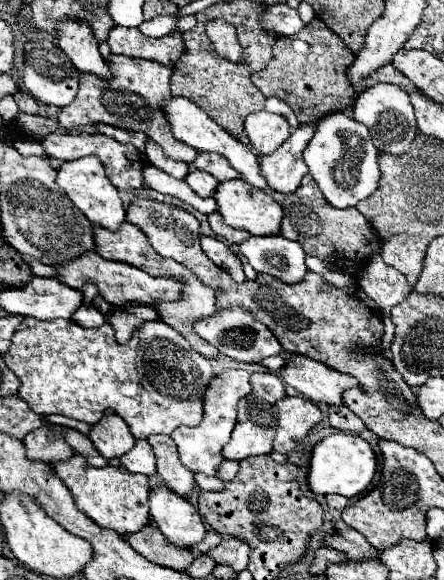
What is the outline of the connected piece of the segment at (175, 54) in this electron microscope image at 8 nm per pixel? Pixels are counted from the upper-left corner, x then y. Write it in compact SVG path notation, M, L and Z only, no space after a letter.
M115 26L109 34L109 46L113 54L123 54L129 58L147 58L159 60L159 64L173 68L179 56L185 52L183 34L179 30L163 38L149 38L141 34L139 28Z

